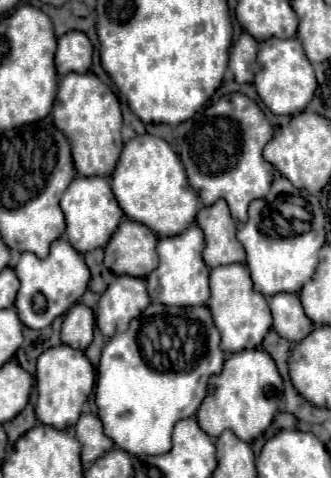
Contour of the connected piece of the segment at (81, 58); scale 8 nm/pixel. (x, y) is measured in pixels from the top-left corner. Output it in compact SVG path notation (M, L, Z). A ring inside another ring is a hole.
M68 32L58 38L56 70L60 76L68 72L88 72L92 64L92 42L84 32Z

